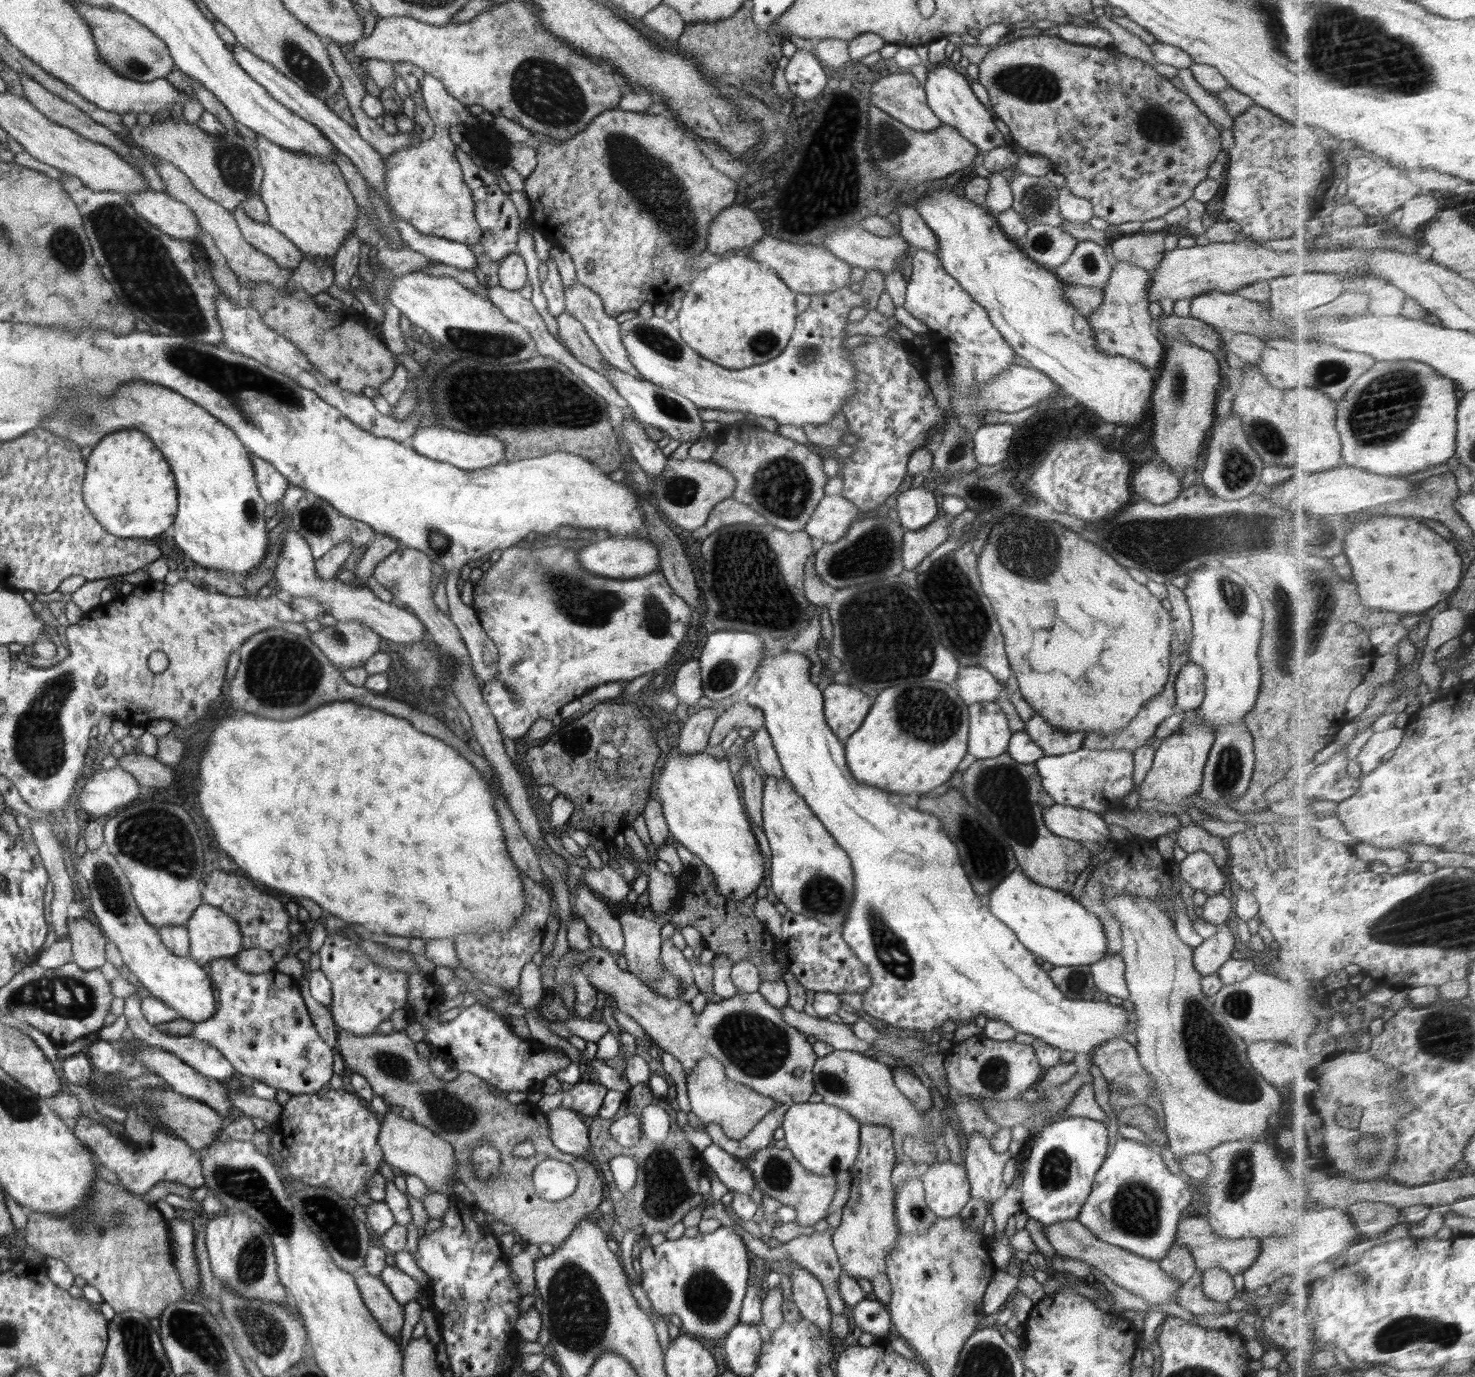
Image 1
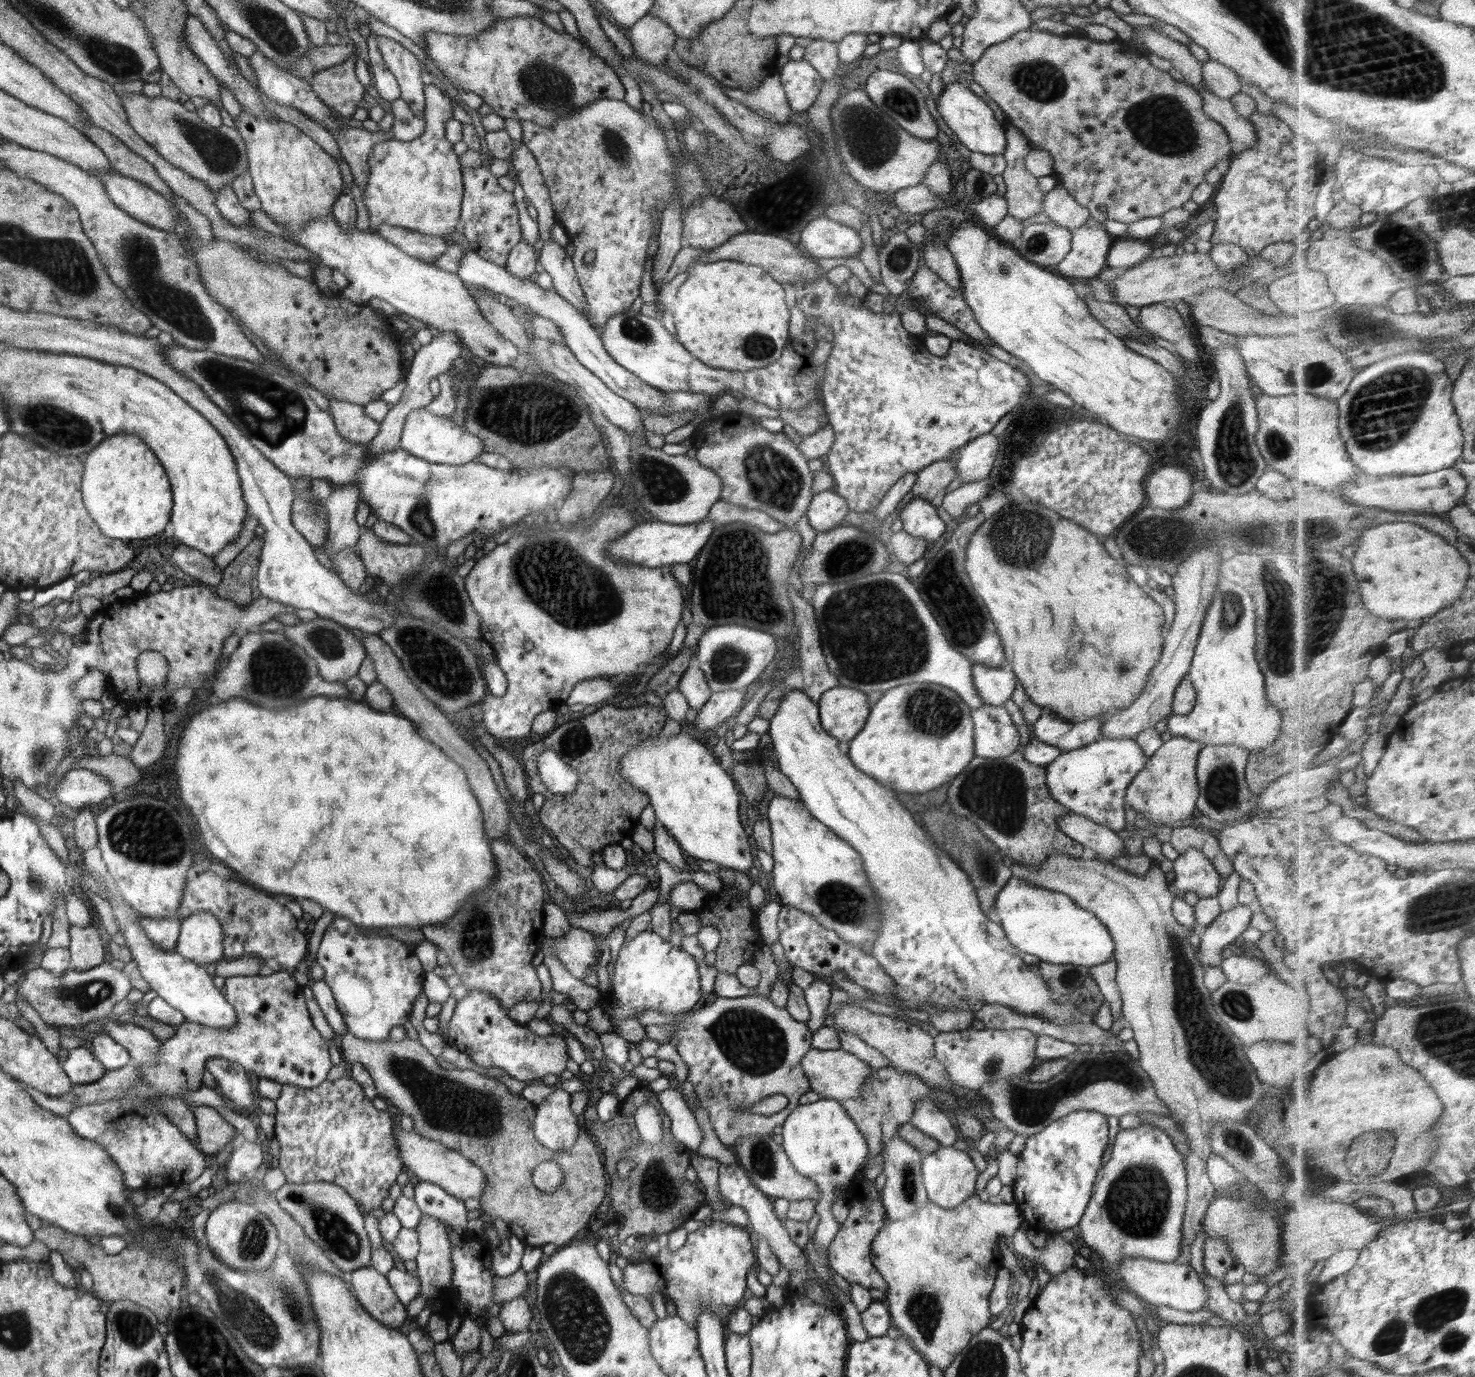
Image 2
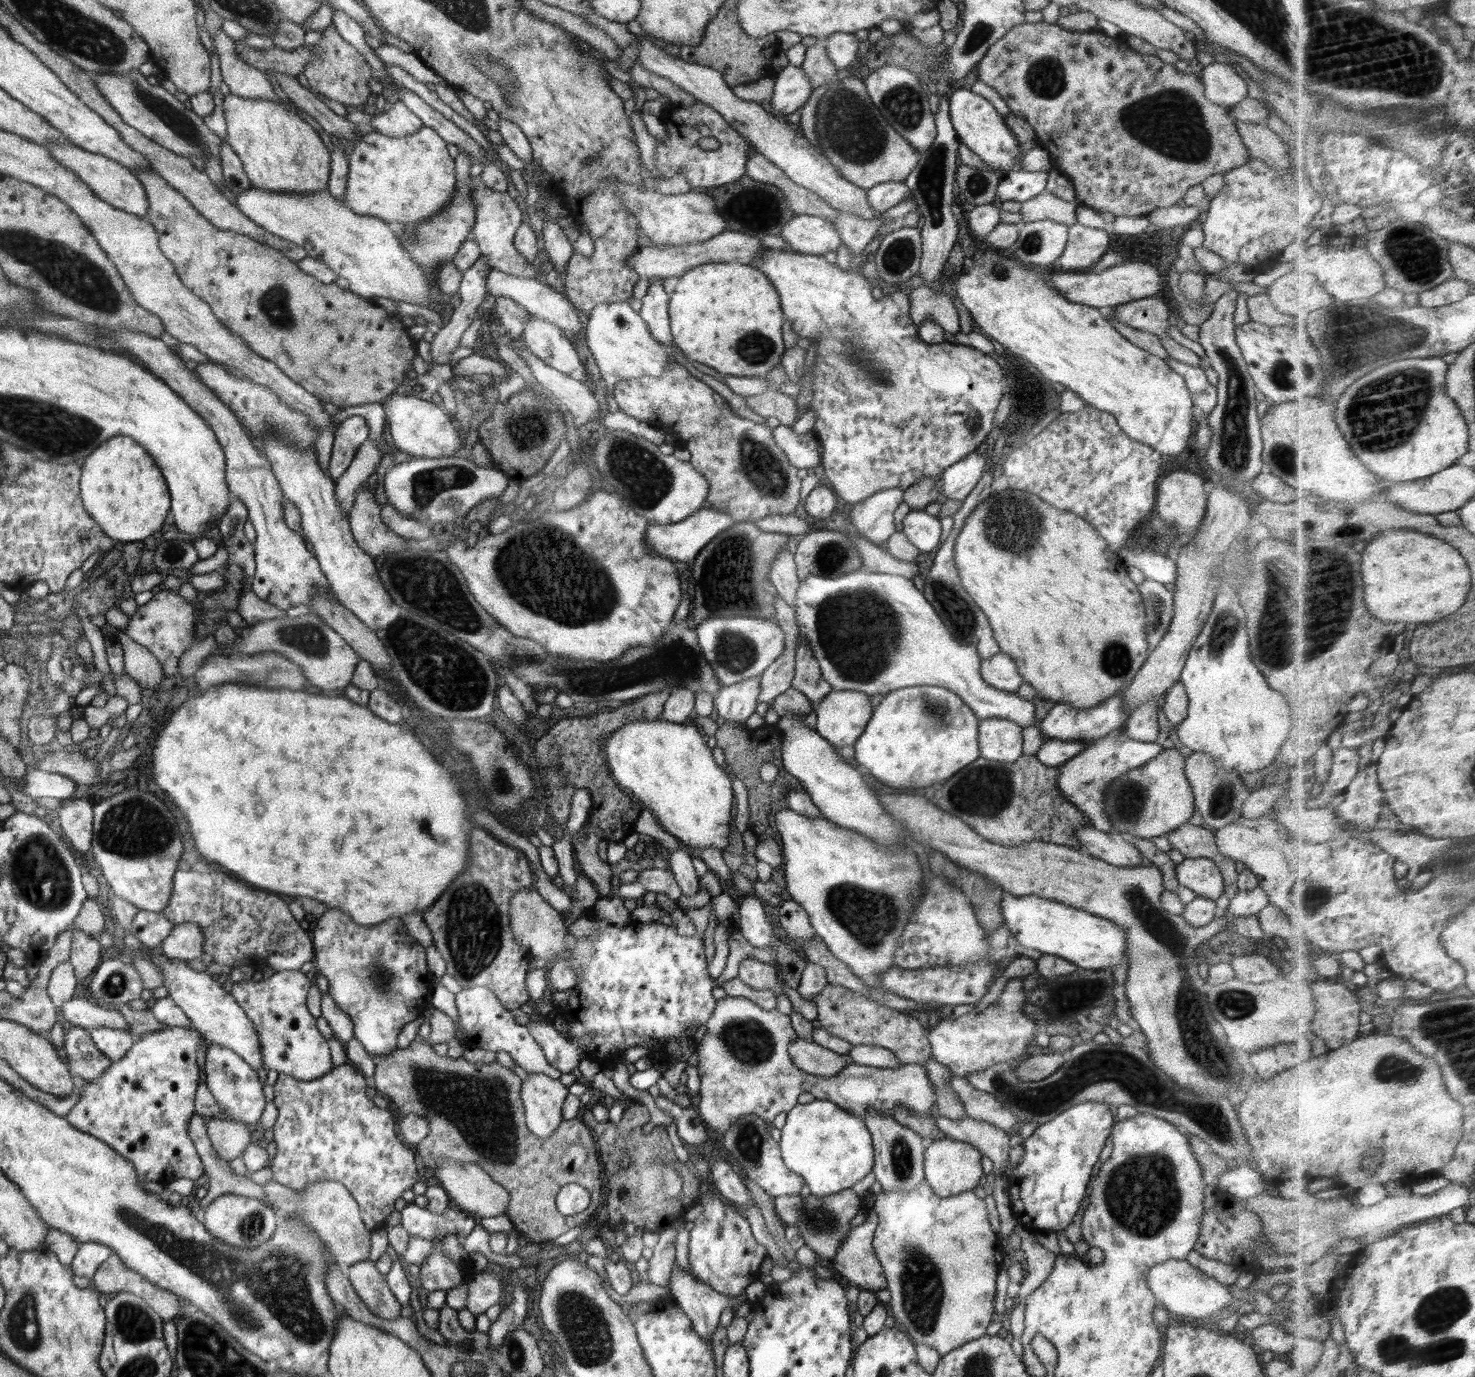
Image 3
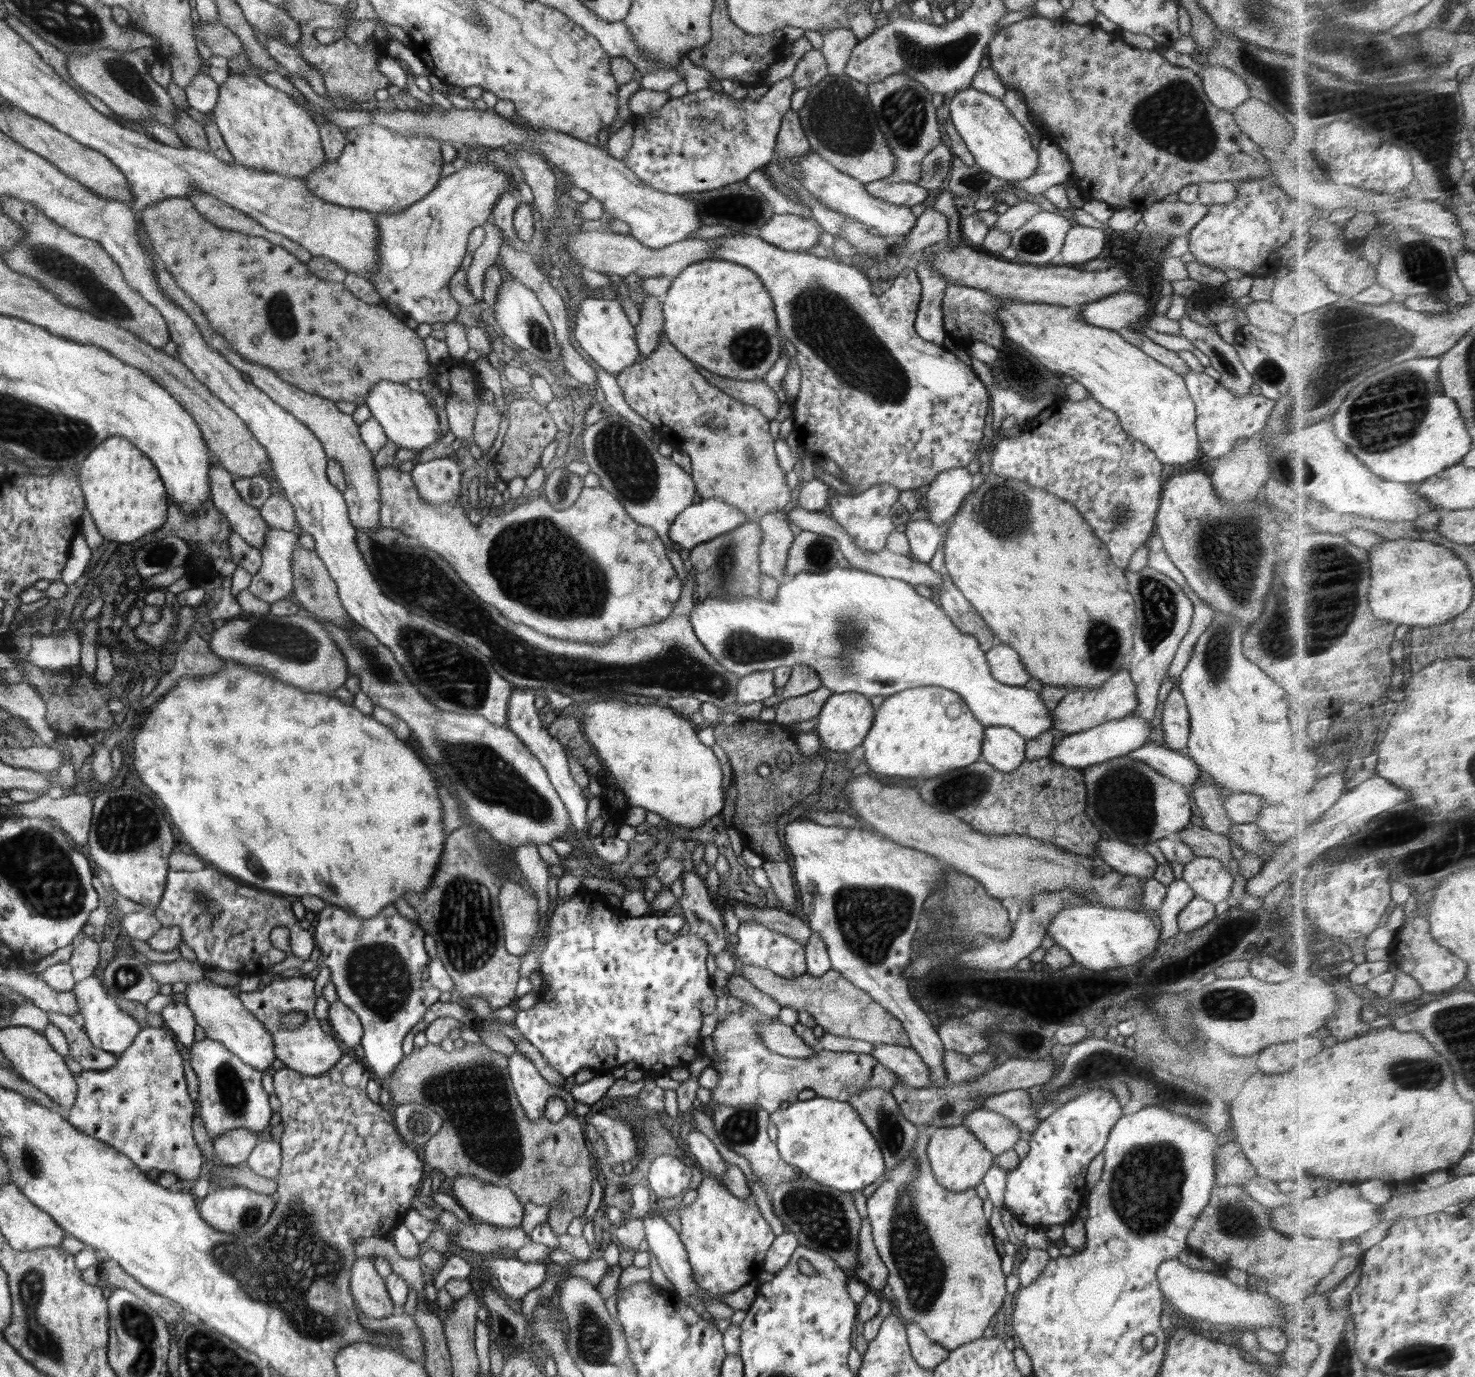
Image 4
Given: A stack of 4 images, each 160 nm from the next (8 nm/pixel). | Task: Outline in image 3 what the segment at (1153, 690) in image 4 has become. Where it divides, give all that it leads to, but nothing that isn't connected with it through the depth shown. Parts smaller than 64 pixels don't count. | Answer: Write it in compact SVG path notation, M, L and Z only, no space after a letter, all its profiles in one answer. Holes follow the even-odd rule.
M1144 578L1138 585L1146 613L1146 640L1149 654L1166 634L1173 617L1173 593L1164 584ZM1149 700L1137 706L1124 724L1123 731L1131 739L1144 742L1156 742L1158 738L1157 700Z

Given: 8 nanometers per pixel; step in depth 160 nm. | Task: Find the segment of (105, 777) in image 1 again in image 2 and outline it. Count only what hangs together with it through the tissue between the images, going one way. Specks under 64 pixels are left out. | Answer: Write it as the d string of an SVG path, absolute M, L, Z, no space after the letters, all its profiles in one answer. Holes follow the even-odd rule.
M72 769L57 784L53 797L63 807L82 811L94 805L98 806L113 794L106 778L88 769Z

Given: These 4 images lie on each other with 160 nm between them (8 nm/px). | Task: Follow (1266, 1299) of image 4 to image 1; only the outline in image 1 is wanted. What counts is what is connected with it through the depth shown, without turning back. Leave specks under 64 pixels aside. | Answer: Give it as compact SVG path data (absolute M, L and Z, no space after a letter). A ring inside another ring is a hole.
M1078 1219L1045 1225L1045 1229L1048 1242L1052 1244L1054 1250L1056 1250L1056 1254L1060 1255L1060 1257L1080 1260L1088 1264L1091 1268L1100 1270L1100 1273L1111 1278L1114 1284L1144 1299L1149 1305L1174 1302L1178 1290L1182 1288L1182 1285L1174 1277L1170 1277L1168 1273L1164 1273L1160 1269L1158 1260L1140 1257L1120 1247L1101 1241L1081 1222L1078 1222Z

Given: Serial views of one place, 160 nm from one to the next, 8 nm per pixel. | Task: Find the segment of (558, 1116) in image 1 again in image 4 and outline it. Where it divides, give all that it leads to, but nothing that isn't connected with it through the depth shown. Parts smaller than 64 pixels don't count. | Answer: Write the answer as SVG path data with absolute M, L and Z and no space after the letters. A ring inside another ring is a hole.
M518 1051L508 1057L508 1064L512 1086L525 1115L532 1122L540 1120L545 1116L547 1100L553 1096L562 1096L564 1087L551 1085L544 1080L536 1065Z

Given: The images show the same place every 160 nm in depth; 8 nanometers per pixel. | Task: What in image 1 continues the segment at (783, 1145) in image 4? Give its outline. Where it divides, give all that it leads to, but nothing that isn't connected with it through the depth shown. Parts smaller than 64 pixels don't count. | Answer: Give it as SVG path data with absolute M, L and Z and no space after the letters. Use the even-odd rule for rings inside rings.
M818 1103L792 1105L785 1113L782 1130L787 1149L804 1168L820 1176L837 1176L848 1171L855 1163L859 1151L860 1125L848 1111L838 1106ZM830 1227L830 1230L824 1232L814 1232L808 1236L803 1234L788 1242L779 1243L775 1248L770 1249L769 1256L770 1259L773 1259L779 1265L785 1262L786 1259L792 1259L794 1263L798 1263L798 1265L804 1267L805 1270L808 1270L808 1272L822 1284L830 1311L832 1311L834 1315L843 1315L847 1305L844 1303L844 1300L842 1300L842 1297L840 1297L840 1291L838 1291L838 1282L843 1272L835 1251L832 1230L833 1228Z

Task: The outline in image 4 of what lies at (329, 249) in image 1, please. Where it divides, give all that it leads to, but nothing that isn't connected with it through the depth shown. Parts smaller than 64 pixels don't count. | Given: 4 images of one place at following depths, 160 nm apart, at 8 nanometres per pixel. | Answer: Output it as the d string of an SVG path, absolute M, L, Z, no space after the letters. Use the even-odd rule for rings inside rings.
M254 71L231 73L227 81L219 86L218 101L210 113L233 160L242 166L304 180L311 172L320 169L325 161L319 126L311 114L288 94L268 85L261 79L261 75Z

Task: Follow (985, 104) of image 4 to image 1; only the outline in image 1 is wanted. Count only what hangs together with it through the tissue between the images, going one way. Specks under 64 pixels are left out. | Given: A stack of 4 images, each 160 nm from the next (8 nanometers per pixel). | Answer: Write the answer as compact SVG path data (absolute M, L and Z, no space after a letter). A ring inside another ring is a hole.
M938 65L929 67L923 87L930 110L940 118L944 125L956 128L967 141L972 142L978 151L988 152L993 148L1003 146L1006 137L996 128L992 113L974 95L970 81L963 75L963 72Z

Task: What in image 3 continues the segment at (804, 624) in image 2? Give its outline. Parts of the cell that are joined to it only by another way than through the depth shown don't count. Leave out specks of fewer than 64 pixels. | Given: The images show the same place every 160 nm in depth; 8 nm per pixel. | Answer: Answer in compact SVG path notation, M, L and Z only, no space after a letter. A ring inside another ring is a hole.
M786 544L774 559L768 578L777 590L777 594L792 607L800 581L797 578L795 555L790 552ZM802 636L796 642L795 675L792 688L799 690L811 700L811 704L818 704L831 690L830 683L822 676L821 668L807 640Z

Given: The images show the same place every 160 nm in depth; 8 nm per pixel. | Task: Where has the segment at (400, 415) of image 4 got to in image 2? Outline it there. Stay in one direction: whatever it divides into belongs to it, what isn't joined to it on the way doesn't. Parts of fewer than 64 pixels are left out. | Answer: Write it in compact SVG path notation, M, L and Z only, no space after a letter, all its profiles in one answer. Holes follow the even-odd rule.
M414 408L408 414L402 427L399 447L428 462L454 466L472 462L482 454L486 455L485 447L474 434L460 428L449 417L434 414L425 408Z

